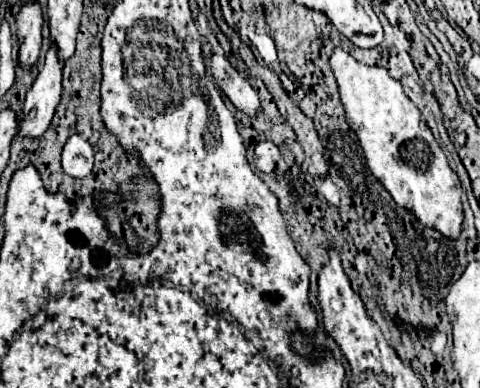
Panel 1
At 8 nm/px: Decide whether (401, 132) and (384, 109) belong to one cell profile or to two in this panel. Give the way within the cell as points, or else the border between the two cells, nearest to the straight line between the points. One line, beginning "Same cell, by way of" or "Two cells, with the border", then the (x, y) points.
Same cell, by way of (390, 119)

